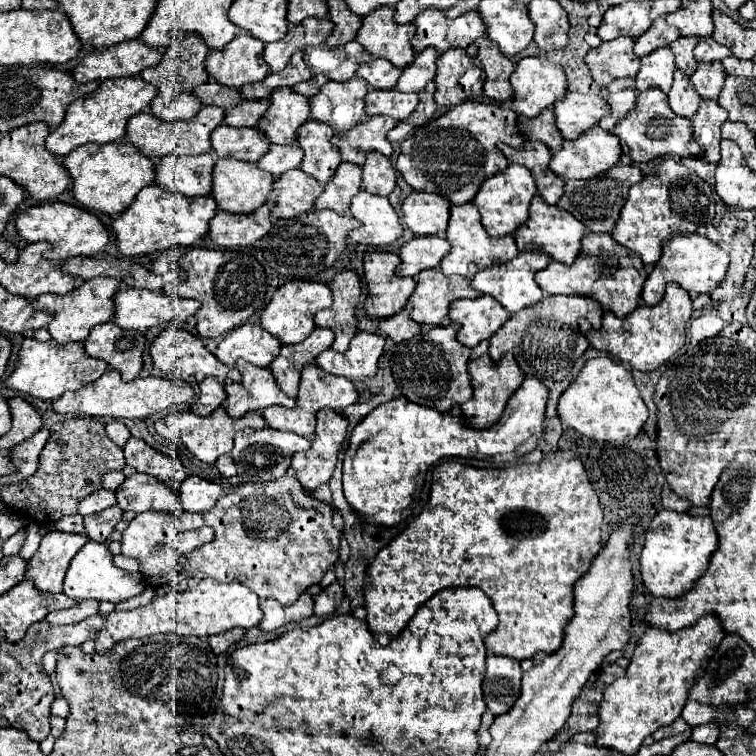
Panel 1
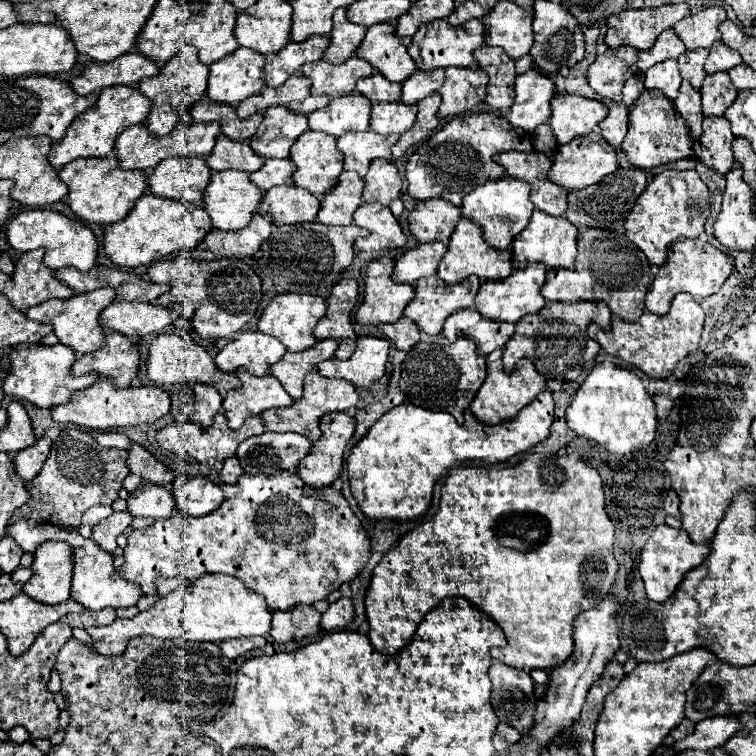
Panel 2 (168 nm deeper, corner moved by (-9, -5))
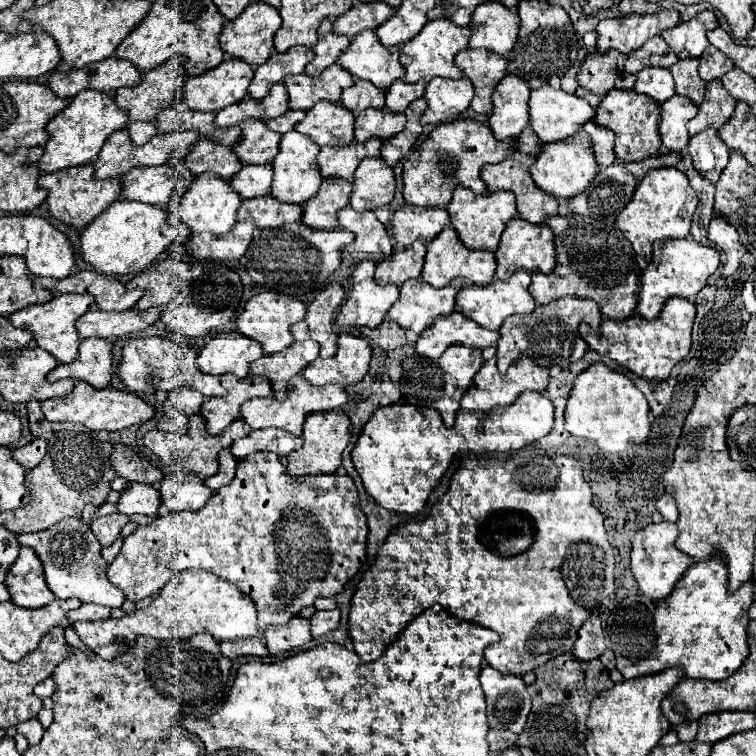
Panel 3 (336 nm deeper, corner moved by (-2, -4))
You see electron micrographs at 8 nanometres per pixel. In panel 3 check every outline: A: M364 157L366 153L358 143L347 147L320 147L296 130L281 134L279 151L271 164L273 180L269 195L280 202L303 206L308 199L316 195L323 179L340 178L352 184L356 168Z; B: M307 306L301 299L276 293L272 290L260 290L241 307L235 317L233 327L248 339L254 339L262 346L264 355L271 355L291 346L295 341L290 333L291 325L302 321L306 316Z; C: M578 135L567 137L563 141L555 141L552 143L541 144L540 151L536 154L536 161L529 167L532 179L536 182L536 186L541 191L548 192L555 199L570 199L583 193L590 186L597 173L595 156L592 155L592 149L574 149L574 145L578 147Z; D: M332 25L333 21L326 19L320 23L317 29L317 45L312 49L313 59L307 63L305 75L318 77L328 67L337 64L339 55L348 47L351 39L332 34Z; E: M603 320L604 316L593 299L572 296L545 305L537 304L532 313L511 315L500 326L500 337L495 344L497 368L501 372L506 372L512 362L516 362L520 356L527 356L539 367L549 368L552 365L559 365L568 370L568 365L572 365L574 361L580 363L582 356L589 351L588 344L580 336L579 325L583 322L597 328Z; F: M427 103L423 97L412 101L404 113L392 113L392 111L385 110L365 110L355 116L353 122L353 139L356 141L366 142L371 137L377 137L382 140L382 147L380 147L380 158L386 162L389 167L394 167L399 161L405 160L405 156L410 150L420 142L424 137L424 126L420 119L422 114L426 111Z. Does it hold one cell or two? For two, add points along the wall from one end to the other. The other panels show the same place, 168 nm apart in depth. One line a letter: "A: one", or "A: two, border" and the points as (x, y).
A: two, border (321, 147), (316, 155), (316, 165), (319, 174), (323, 178)
B: one
C: one
D: one
E: one
F: two, border (403, 113), (403, 127), (397, 133), (382, 140)

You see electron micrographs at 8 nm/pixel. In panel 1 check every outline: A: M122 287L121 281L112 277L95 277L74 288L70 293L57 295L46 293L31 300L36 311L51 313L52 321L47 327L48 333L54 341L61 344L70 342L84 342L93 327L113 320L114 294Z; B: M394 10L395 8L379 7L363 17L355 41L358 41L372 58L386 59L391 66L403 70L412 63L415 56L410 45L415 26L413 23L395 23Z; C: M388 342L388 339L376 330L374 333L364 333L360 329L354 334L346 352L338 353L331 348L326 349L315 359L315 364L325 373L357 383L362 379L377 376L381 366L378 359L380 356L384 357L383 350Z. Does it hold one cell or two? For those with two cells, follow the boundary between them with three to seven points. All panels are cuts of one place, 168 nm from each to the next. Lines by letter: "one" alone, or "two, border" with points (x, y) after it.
A: one
B: one
C: one

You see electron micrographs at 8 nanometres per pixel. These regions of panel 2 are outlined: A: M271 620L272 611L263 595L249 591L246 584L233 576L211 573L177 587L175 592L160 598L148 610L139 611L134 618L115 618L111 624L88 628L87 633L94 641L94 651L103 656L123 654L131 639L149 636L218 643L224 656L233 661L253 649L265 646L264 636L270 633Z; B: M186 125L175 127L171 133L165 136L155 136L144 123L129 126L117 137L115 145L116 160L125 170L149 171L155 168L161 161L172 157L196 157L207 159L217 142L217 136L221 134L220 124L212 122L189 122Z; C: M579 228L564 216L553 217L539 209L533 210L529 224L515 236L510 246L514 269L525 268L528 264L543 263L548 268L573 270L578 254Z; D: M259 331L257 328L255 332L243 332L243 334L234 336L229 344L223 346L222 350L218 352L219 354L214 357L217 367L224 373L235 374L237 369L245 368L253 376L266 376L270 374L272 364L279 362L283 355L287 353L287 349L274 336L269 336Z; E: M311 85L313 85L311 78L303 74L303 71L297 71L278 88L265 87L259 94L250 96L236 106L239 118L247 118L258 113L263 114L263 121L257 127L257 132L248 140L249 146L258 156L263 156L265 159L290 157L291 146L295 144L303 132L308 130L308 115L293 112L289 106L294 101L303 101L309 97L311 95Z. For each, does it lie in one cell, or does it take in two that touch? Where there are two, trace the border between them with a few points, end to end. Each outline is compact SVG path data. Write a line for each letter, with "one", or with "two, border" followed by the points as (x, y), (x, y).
A: two, border (263, 636), (239, 636), (224, 639), (218, 643)
B: one
C: one
D: one
E: two, border (288, 106), (270, 105), (261, 112)

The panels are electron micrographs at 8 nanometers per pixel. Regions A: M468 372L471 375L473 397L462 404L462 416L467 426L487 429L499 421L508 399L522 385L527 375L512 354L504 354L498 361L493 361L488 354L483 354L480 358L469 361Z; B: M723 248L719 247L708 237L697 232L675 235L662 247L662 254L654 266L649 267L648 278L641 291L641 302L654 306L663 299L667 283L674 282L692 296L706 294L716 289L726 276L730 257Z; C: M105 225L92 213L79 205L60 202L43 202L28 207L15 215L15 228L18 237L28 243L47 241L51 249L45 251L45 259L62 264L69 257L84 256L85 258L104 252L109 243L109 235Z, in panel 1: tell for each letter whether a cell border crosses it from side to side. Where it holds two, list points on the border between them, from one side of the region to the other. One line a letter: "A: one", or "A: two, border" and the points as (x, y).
A: one
B: one
C: one

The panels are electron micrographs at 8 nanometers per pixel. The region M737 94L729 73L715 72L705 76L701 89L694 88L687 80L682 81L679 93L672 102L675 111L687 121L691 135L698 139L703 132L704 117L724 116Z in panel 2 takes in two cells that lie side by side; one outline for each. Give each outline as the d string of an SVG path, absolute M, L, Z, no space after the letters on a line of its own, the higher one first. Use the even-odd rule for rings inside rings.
M728 72L707 74L700 91L704 117L724 116L727 108L735 102L738 94Z
M687 80L682 81L679 93L672 102L675 111L683 117L684 121L687 121L691 135L698 139L703 132L702 123L704 119L700 89L694 88Z

